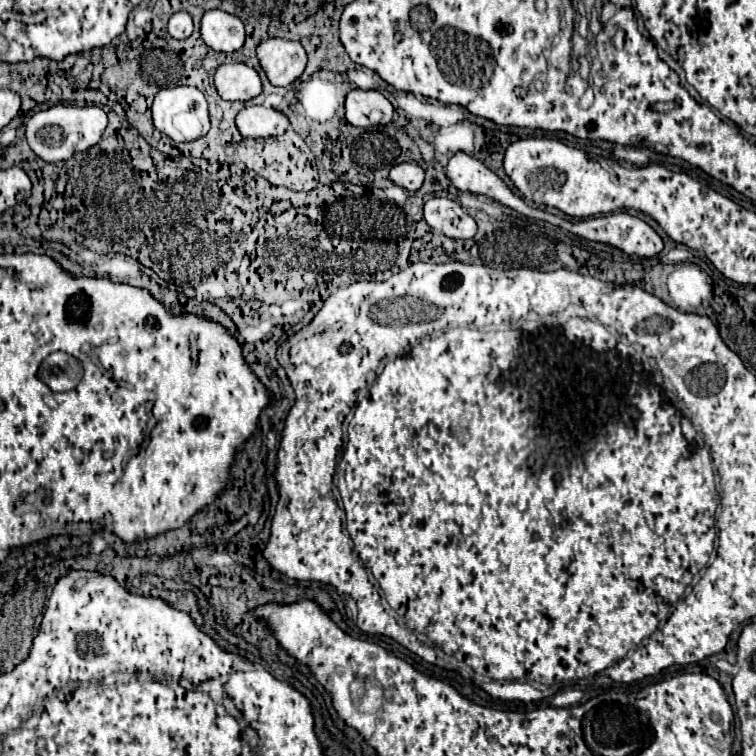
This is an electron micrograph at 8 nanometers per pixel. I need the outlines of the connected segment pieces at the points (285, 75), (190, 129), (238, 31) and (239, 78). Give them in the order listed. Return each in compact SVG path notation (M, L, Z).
M284 38L264 40L258 46L256 56L274 86L290 86L296 78L302 76L308 62L302 42Z
M194 86L164 88L154 98L152 120L154 120L154 126L162 134L166 134L168 138L172 138L176 142L190 142L190 140L202 138L210 130L210 114L208 114L206 96L198 88L194 88Z
M208 10L200 26L202 40L216 52L236 52L246 42L246 30L238 16L224 10Z
M222 64L214 74L214 84L222 100L248 102L262 92L258 72L246 64Z

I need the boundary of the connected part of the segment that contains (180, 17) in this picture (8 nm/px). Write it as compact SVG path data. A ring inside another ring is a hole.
M176 12L168 22L168 32L172 38L188 38L192 30L194 30L194 24L188 12Z

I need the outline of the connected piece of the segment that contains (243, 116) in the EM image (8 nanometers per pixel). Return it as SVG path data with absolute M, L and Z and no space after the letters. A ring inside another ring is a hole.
M246 106L236 116L236 126L242 136L250 138L268 138L280 136L288 130L290 120L284 112L266 108L266 106Z

